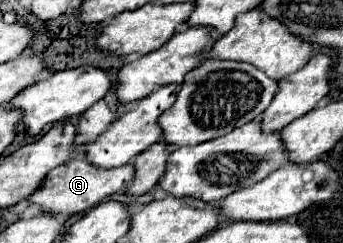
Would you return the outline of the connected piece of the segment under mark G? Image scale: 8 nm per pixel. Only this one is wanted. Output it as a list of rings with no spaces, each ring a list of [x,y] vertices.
[[[75,158],[75,160],[69,160],[53,170],[49,170],[45,180],[41,182],[39,190],[35,190],[35,194],[31,194],[27,198],[27,202],[37,204],[43,214],[73,216],[73,214],[81,214],[81,212],[97,206],[105,198],[123,190],[127,186],[127,182],[131,182],[131,178],[133,178],[131,164],[121,166],[121,168],[111,168],[111,170],[99,170],[97,166],[91,166],[89,162],[85,162],[83,158]]]

